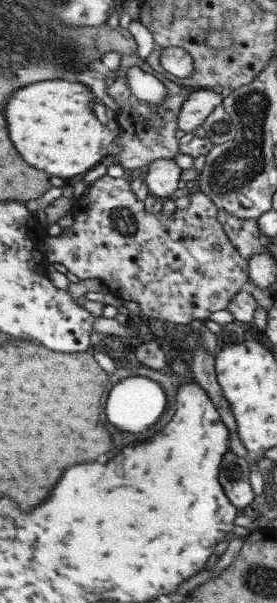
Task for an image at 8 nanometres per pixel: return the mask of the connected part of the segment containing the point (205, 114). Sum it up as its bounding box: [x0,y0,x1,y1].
[179,88,225,133]

